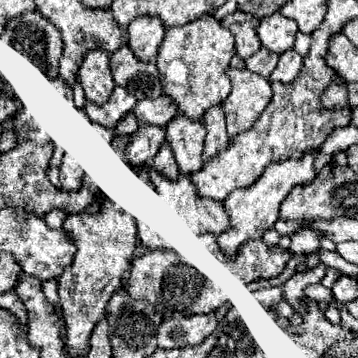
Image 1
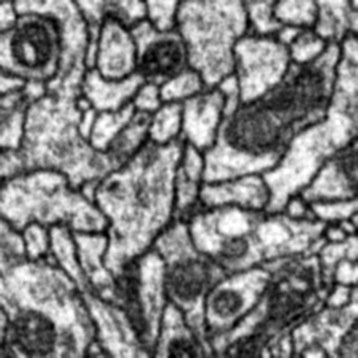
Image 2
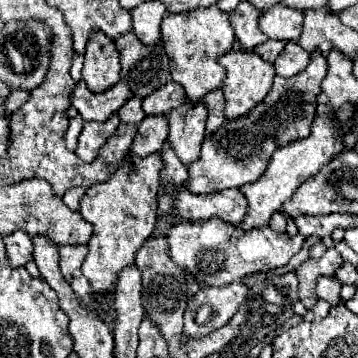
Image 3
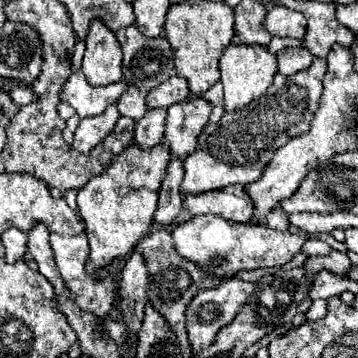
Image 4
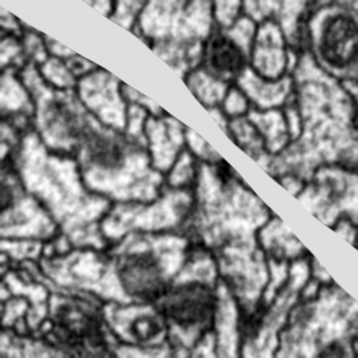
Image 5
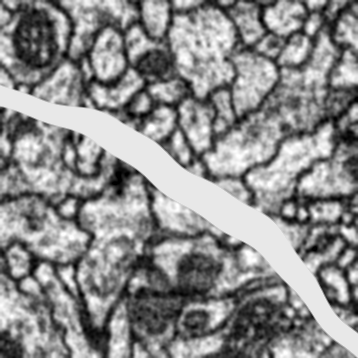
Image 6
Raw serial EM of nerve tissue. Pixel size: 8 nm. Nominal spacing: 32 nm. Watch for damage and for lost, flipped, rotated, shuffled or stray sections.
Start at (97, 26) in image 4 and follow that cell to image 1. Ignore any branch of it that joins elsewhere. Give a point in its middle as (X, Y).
(97, 83)

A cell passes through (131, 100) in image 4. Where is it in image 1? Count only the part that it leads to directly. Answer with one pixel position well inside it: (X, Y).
(129, 125)

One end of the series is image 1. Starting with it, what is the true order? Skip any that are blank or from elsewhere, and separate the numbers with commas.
1, 6, 5, 3, 2, 4

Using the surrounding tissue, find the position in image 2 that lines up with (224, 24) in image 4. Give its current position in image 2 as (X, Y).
(236, 13)

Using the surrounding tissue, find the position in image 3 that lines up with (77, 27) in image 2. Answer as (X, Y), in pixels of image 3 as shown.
(63, 35)

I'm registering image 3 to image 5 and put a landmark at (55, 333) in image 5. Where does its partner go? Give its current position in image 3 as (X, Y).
(288, 315)

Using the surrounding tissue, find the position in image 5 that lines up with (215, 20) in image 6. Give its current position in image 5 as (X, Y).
(161, 6)

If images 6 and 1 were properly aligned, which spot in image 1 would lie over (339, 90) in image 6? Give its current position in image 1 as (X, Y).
(327, 113)

